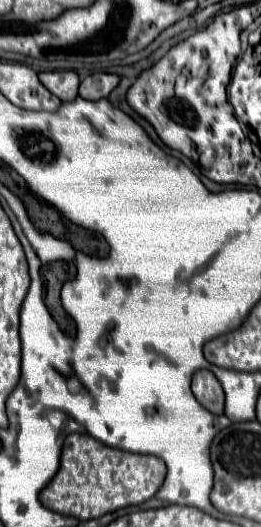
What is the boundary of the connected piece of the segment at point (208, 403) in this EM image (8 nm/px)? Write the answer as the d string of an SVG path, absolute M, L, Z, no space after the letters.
M207 369L195 371L191 389L193 389L193 395L197 397L197 401L205 409L209 409L215 415L223 413L223 389L211 371L207 371Z

